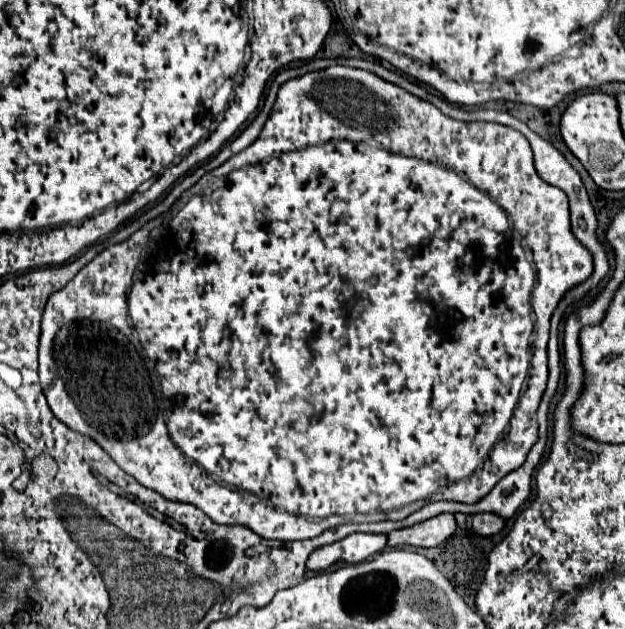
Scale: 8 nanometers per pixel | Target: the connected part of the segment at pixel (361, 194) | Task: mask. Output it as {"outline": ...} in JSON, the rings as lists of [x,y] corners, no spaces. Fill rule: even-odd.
{"outline":[[[330,66],[330,68],[326,68],[326,70],[318,70],[318,72],[308,72],[308,74],[304,74],[304,76],[300,76],[300,78],[294,78],[294,80],[288,80],[288,82],[286,82],[286,84],[284,84],[284,86],[282,86],[282,88],[280,88],[280,92],[278,92],[278,98],[276,98],[276,104],[274,104],[274,108],[272,108],[272,114],[270,114],[270,118],[268,118],[268,122],[266,122],[266,126],[264,126],[264,130],[262,130],[262,134],[260,134],[260,138],[258,138],[258,142],[254,142],[254,144],[252,144],[252,146],[250,146],[250,148],[246,148],[246,150],[242,150],[242,152],[238,152],[238,154],[234,154],[234,158],[230,158],[230,160],[228,160],[228,164],[230,164],[230,168],[232,168],[232,172],[228,172],[228,174],[224,174],[224,176],[220,176],[220,178],[218,178],[218,176],[214,176],[214,178],[208,178],[208,174],[206,174],[206,176],[204,176],[204,178],[202,178],[202,186],[206,186],[206,188],[204,188],[204,190],[202,190],[202,192],[200,192],[200,194],[196,194],[196,196],[192,196],[192,198],[190,198],[190,200],[188,200],[188,202],[186,202],[186,204],[184,204],[184,206],[182,206],[182,208],[180,208],[180,210],[178,210],[178,212],[176,212],[176,214],[174,214],[174,216],[172,216],[172,218],[170,218],[170,220],[168,220],[168,222],[166,222],[166,226],[162,226],[162,228],[158,228],[158,230],[152,230],[152,228],[154,228],[154,222],[152,222],[152,224],[146,224],[146,226],[144,226],[144,228],[142,228],[142,230],[138,230],[138,232],[136,232],[136,234],[134,234],[134,238],[128,238],[128,240],[126,240],[126,242],[122,242],[122,244],[114,244],[114,246],[108,246],[108,248],[106,248],[106,250],[104,250],[104,252],[100,252],[100,254],[98,254],[98,256],[96,256],[96,258],[94,258],[94,260],[92,260],[92,262],[90,262],[90,264],[88,264],[88,266],[86,266],[86,268],[82,268],[82,270],[80,270],[80,272],[78,272],[78,274],[76,274],[76,276],[74,276],[74,278],[72,278],[72,280],[70,280],[70,282],[68,282],[68,284],[66,284],[66,286],[64,286],[64,288],[62,288],[62,290],[58,290],[58,292],[54,292],[54,294],[52,294],[52,296],[50,296],[50,300],[48,300],[48,304],[46,304],[46,310],[44,310],[44,318],[42,318],[42,336],[40,336],[40,350],[38,350],[38,354],[40,354],[40,368],[38,368],[38,372],[40,372],[40,384],[42,384],[42,390],[44,390],[44,394],[46,394],[46,400],[48,400],[48,406],[50,406],[50,410],[52,410],[52,412],[54,412],[54,416],[56,416],[56,418],[58,418],[58,420],[64,420],[64,424],[66,424],[66,426],[68,426],[68,428],[72,428],[72,430],[74,430],[74,432],[82,432],[82,434],[86,434],[86,436],[90,436],[90,438],[94,438],[94,440],[96,440],[96,442],[98,442],[98,444],[100,444],[100,446],[102,446],[102,448],[104,448],[104,450],[106,450],[106,452],[108,452],[108,454],[110,454],[110,456],[112,456],[112,458],[114,458],[114,462],[116,462],[116,464],[118,464],[118,466],[120,466],[120,468],[122,468],[122,470],[124,470],[124,472],[128,472],[128,474],[130,474],[130,476],[134,476],[134,478],[136,478],[136,480],[138,480],[138,482],[140,482],[140,484],[142,484],[142,486],[146,486],[146,488],[152,488],[152,490],[156,490],[156,492],[160,492],[160,494],[162,494],[162,496],[164,496],[164,498],[168,498],[168,500],[178,500],[178,502],[190,502],[190,504],[194,504],[194,506],[198,506],[198,508],[200,508],[200,510],[202,510],[202,512],[206,512],[206,514],[208,514],[208,516],[210,516],[210,518],[212,518],[212,520],[214,520],[214,522],[218,522],[218,524],[246,524],[246,526],[250,526],[250,528],[252,528],[252,530],[254,530],[254,532],[256,532],[256,534],[260,534],[260,536],[264,536],[264,538],[276,538],[276,540],[284,540],[284,542],[290,542],[290,540],[308,540],[308,538],[314,538],[314,536],[318,536],[318,534],[322,534],[322,532],[324,532],[324,530],[330,530],[330,528],[338,528],[338,526],[342,526],[342,524],[355,524],[355,523],[357,523],[357,522],[359,522],[359,523],[362,523],[362,522],[379,522],[379,521],[384,521],[384,520],[391,520],[391,521],[398,521],[398,520],[403,520],[403,519],[404,519],[404,518],[406,518],[406,517],[408,517],[408,516],[409,516],[409,515],[410,515],[410,514],[412,514],[412,513],[414,513],[414,512],[416,512],[416,511],[417,511],[417,510],[416,510],[416,504],[414,504],[414,502],[416,502],[416,500],[422,500],[422,498],[428,498],[428,496],[430,496],[430,494],[438,494],[438,490],[446,490],[446,500],[448,500],[448,501],[455,501],[455,502],[466,502],[466,504],[474,504],[474,502],[478,502],[478,500],[480,500],[480,498],[484,498],[484,496],[486,496],[486,494],[488,494],[488,492],[490,492],[490,490],[492,490],[492,488],[494,488],[494,484],[496,484],[496,482],[498,482],[498,480],[500,480],[500,478],[502,478],[502,476],[506,476],[506,474],[508,474],[508,472],[512,472],[512,470],[516,470],[516,468],[520,468],[520,466],[522,466],[522,464],[524,464],[524,460],[526,460],[526,454],[528,454],[528,450],[530,450],[530,448],[532,448],[532,444],[534,444],[534,442],[536,442],[536,440],[538,440],[538,424],[536,424],[536,408],[538,408],[538,402],[540,402],[540,398],[542,398],[542,392],[544,392],[544,388],[546,388],[546,380],[548,380],[548,358],[546,358],[546,344],[548,344],[548,330],[550,330],[550,316],[552,316],[552,312],[554,312],[554,308],[556,308],[556,304],[558,304],[558,300],[560,300],[560,298],[562,298],[562,296],[564,296],[564,292],[566,292],[566,290],[570,290],[570,288],[572,288],[572,286],[576,286],[576,284],[580,284],[580,282],[584,282],[584,280],[586,280],[586,278],[588,278],[588,276],[590,276],[590,274],[592,274],[592,256],[590,256],[590,252],[588,252],[588,250],[586,250],[586,248],[584,248],[584,246],[582,246],[582,244],[580,244],[580,242],[578,242],[578,240],[576,240],[576,238],[574,238],[574,234],[572,234],[572,232],[570,232],[570,214],[568,214],[568,198],[566,198],[566,194],[564,194],[564,192],[562,192],[562,190],[560,190],[560,188],[556,188],[556,186],[550,186],[550,184],[546,184],[546,182],[544,182],[544,180],[542,180],[542,178],[540,178],[540,176],[538,176],[538,174],[536,174],[536,168],[534,168],[534,162],[532,162],[532,150],[530,150],[530,144],[528,144],[528,142],[526,142],[526,138],[524,138],[524,136],[522,136],[522,134],[520,134],[520,132],[518,132],[518,130],[514,130],[514,128],[508,128],[508,126],[502,126],[502,124],[496,124],[496,122],[462,122],[462,120],[454,120],[454,118],[450,118],[450,116],[446,116],[446,114],[442,114],[442,112],[440,112],[440,110],[438,110],[438,108],[436,108],[436,106],[434,106],[434,104],[430,104],[430,102],[426,102],[426,100],[422,100],[422,98],[414,98],[414,94],[408,94],[408,92],[406,92],[406,90],[402,90],[402,88],[400,88],[400,86],[394,86],[394,84],[392,84],[392,82],[386,82],[386,80],[384,80],[384,78],[378,78],[378,76],[376,76],[376,74],[372,74],[372,72],[364,72],[364,70],[358,70],[358,68],[346,68],[346,66]],[[370,140],[374,140],[374,142],[378,142],[378,144],[382,144],[382,146],[384,146],[384,148],[386,148],[386,150],[384,150],[384,148],[374,148],[374,146],[372,146],[372,144],[368,144],[368,142],[370,142]],[[504,210],[506,210],[506,214],[508,214],[508,216],[510,216],[510,218],[512,218],[512,224],[514,224],[514,230],[518,230],[518,232],[520,232],[520,236],[522,236],[522,240],[524,240],[524,242],[526,242],[526,244],[528,244],[528,246],[530,246],[530,250],[532,250],[532,254],[534,254],[534,262],[536,262],[536,260],[544,260],[544,264],[546,264],[546,270],[544,270],[544,268],[542,268],[542,270],[538,270],[538,282],[536,282],[536,286],[534,286],[534,288],[533,288],[533,290],[532,290],[532,284],[534,284],[534,270],[532,270],[532,266],[530,266],[530,262],[528,262],[528,260],[526,260],[526,256],[524,256],[524,250],[522,250],[522,246],[520,246],[520,242],[514,242],[514,240],[512,240],[512,232],[510,232],[510,224],[508,224],[508,216],[506,216],[506,214],[504,214]],[[145,244],[146,244],[146,246],[148,246],[148,248],[150,248],[150,256],[148,256],[148,258],[146,258],[146,260],[144,260],[144,262],[142,262],[142,264],[144,264],[144,267],[143,267],[143,266],[142,266],[142,265],[138,265],[138,263],[139,263],[139,264],[140,264],[140,263],[141,263],[141,259],[140,259],[140,258],[139,258],[139,257],[140,257],[140,255],[141,255],[141,254],[142,254],[142,251],[143,251],[143,248],[144,248],[144,246],[145,246]],[[131,286],[132,286],[132,290],[130,290],[130,296],[128,296],[128,312],[130,312],[130,318],[132,318],[132,326],[134,326],[134,330],[136,330],[136,332],[138,332],[138,338],[140,338],[140,344],[142,344],[142,348],[144,348],[144,350],[146,350],[146,354],[148,354],[148,358],[150,358],[150,360],[152,360],[152,362],[154,362],[154,364],[156,364],[156,370],[158,370],[158,374],[160,374],[160,378],[162,378],[162,380],[160,380],[160,384],[162,384],[162,394],[164,394],[164,396],[166,396],[166,398],[168,398],[168,400],[170,400],[170,410],[168,410],[168,430],[166,430],[166,422],[164,422],[164,418],[160,418],[160,420],[156,420],[156,422],[154,422],[154,412],[158,412],[158,408],[156,408],[156,402],[154,402],[154,394],[152,394],[152,380],[150,380],[150,374],[148,374],[148,368],[146,368],[146,364],[144,364],[144,358],[142,358],[142,354],[140,354],[140,348],[138,348],[138,346],[136,346],[136,342],[134,342],[134,340],[136,340],[136,338],[134,338],[134,330],[132,330],[132,326],[130,326],[130,322],[128,322],[128,314],[126,314],[126,294],[128,294],[128,288],[131,288]],[[532,310],[534,310],[534,316],[535,316],[535,318],[536,318],[536,322],[535,322],[535,325],[534,325],[534,330],[535,330],[535,331],[536,331],[536,339],[535,339],[535,341],[534,341],[534,343],[533,343],[533,345],[532,345],[532,347],[531,347],[531,360],[530,360],[530,369],[529,369],[529,374],[528,374],[528,348],[530,348],[530,334],[532,334],[532,318],[530,318],[530,312],[532,312]],[[526,374],[528,374],[528,375],[529,375],[529,377],[528,377],[528,379],[527,379],[527,388],[526,388],[526,390],[525,390],[525,392],[524,392],[524,393],[523,393],[523,394],[522,394],[522,398],[520,398],[520,390],[522,390],[522,386],[524,386],[524,380],[526,380]],[[508,422],[510,422],[510,430],[508,430],[508,434],[506,434],[506,436],[504,436],[504,428],[506,428],[506,426],[508,426]]]}

